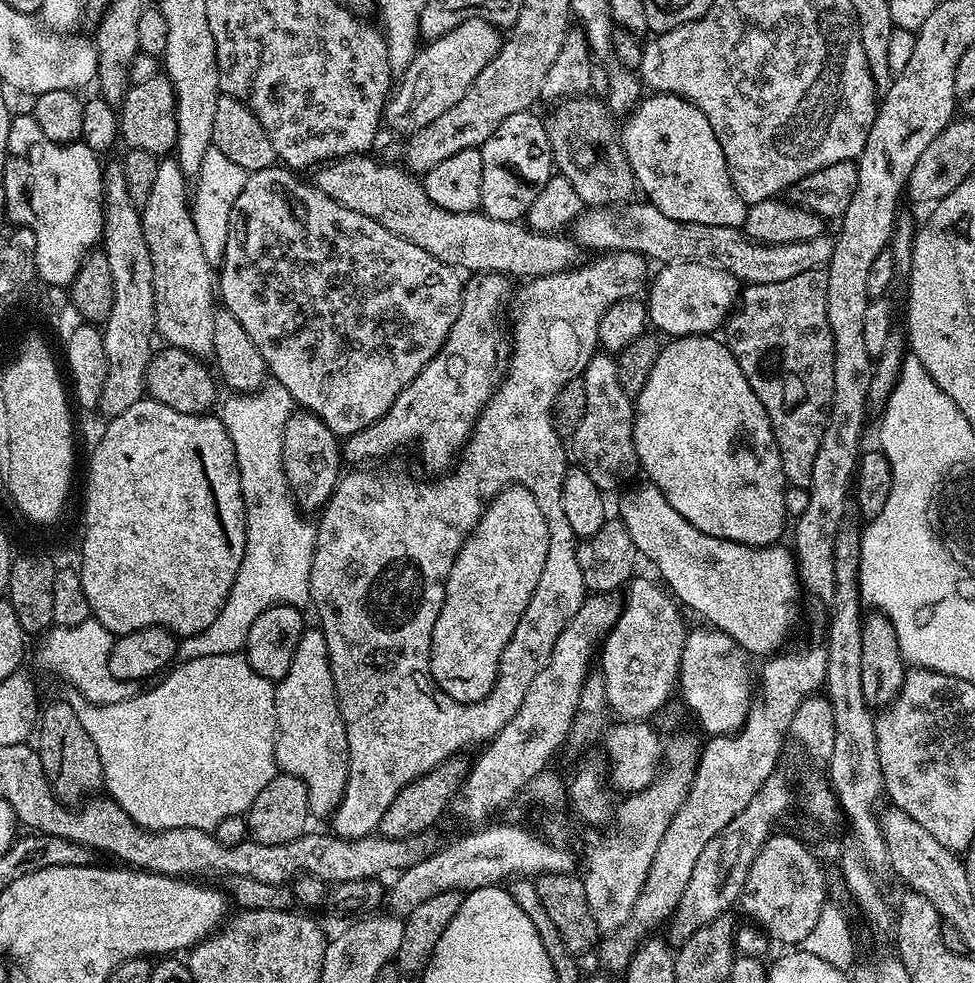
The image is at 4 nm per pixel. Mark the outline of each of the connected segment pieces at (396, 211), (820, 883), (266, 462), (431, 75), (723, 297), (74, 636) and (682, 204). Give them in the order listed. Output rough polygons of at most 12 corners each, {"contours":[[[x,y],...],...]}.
{"contours":[[[329,160],[316,187],[468,274],[582,260],[565,235],[442,210],[399,163]],[[773,834],[739,907],[773,941],[798,946],[826,903],[807,843]],[[265,383],[218,408],[244,499],[244,557],[181,661],[240,652],[254,618],[312,599],[316,524],[282,466],[294,411]],[[468,19],[429,41],[383,119],[402,136],[454,106],[503,44]],[[669,260],[646,288],[668,338],[712,334],[742,288],[726,270]],[[95,618],[54,626],[41,664],[92,704],[134,694],[110,673],[115,637]],[[645,95],[618,135],[643,199],[678,222],[743,229],[706,114]]]}

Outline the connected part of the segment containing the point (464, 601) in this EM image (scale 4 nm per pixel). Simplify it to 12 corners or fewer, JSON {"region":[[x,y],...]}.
{"region":[[523,484],[461,546],[430,670],[450,698],[491,694],[550,534]]}

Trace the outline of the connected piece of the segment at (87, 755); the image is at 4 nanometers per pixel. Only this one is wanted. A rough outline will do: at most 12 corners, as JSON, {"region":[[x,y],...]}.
{"region":[[56,700],[34,747],[61,804],[104,788],[102,758],[82,718]]}

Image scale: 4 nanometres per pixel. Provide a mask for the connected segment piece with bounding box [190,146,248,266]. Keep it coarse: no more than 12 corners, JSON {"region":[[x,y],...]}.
{"region":[[215,146],[190,208],[206,262],[224,261],[230,210],[248,173]]}

